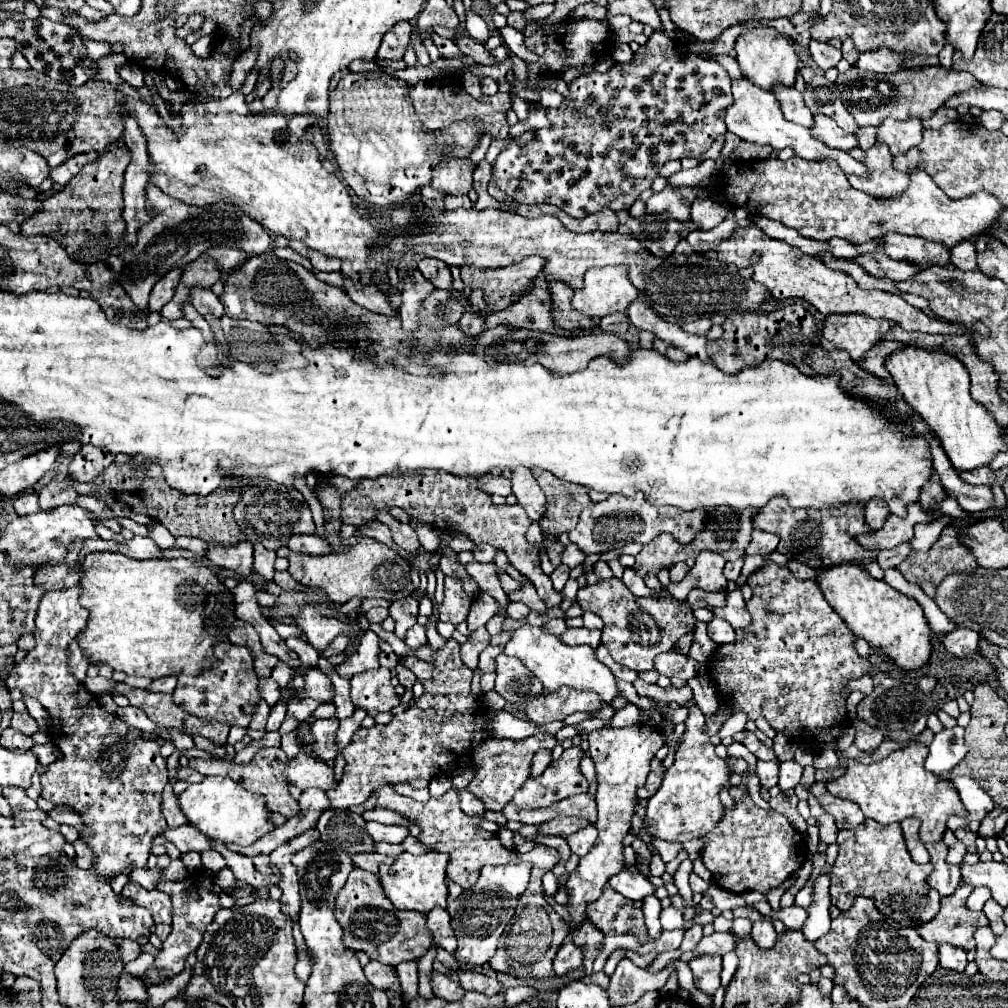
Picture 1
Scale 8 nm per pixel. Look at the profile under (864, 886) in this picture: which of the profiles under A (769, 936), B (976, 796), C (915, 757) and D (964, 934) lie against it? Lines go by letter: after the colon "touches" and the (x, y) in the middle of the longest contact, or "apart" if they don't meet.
A: apart
B: apart
C: touches (882, 823)
D: touches (934, 917)

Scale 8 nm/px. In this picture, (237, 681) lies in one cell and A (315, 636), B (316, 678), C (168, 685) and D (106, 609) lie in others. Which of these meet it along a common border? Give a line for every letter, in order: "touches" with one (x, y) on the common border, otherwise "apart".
A: apart
B: apart
C: touches (175, 686)
D: touches (204, 667)

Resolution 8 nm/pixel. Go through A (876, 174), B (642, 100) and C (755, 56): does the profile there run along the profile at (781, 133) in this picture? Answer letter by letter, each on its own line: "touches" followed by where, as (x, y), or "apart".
A: touches (861, 175)
B: touches (728, 105)
C: touches (757, 85)

